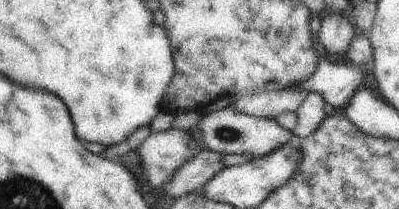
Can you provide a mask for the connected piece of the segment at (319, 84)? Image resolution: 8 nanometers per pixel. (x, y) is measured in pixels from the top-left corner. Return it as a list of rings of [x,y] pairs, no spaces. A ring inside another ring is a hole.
[[[321,57],[315,74],[309,80],[302,82],[299,88],[305,91],[318,92],[323,96],[327,104],[333,106],[334,112],[340,112],[360,89],[359,85],[361,82],[363,82],[363,70],[361,70],[359,65],[334,65],[327,61],[326,58]]]

